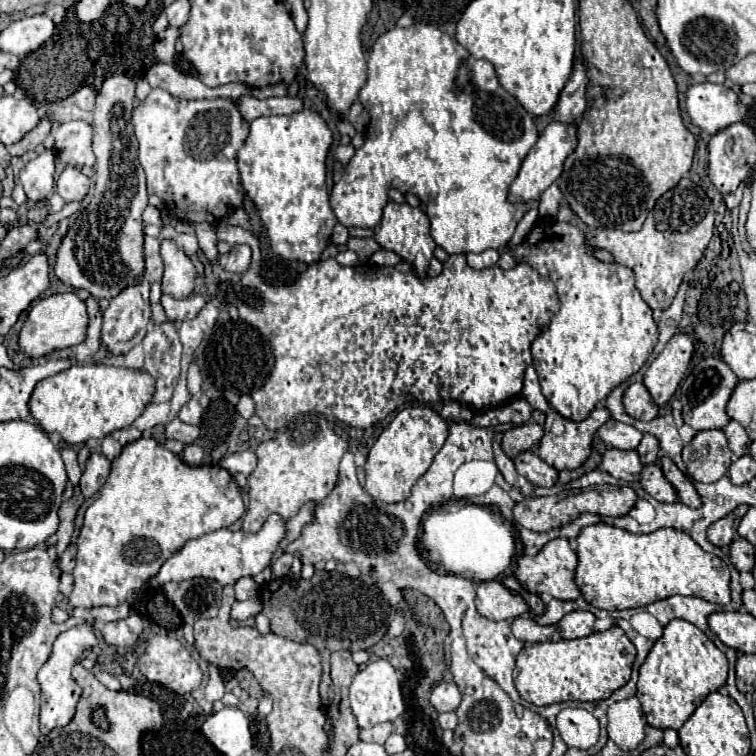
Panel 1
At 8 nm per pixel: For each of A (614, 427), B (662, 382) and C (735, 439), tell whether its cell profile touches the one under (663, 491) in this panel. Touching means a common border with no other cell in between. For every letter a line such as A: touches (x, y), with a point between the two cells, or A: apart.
A: apart
B: apart
C: apart

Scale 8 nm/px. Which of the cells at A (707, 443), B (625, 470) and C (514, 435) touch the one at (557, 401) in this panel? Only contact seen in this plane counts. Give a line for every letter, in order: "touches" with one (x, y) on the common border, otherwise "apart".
A: apart
B: apart
C: apart

